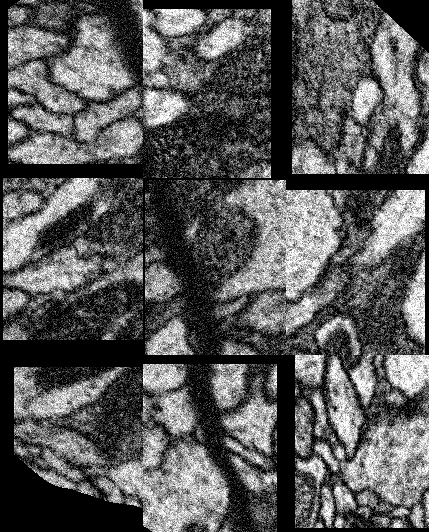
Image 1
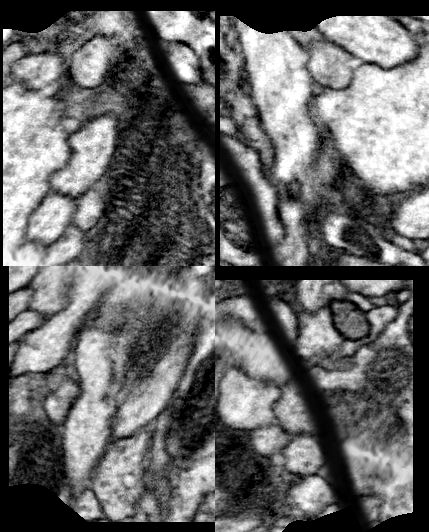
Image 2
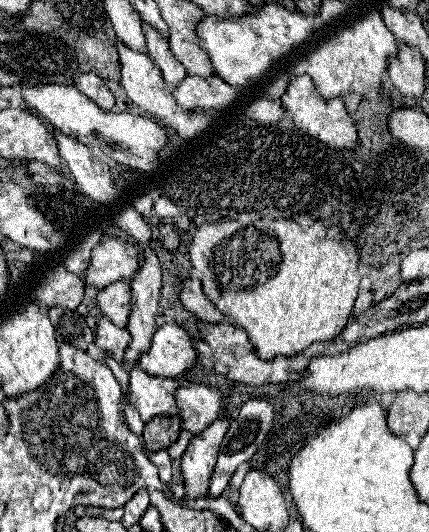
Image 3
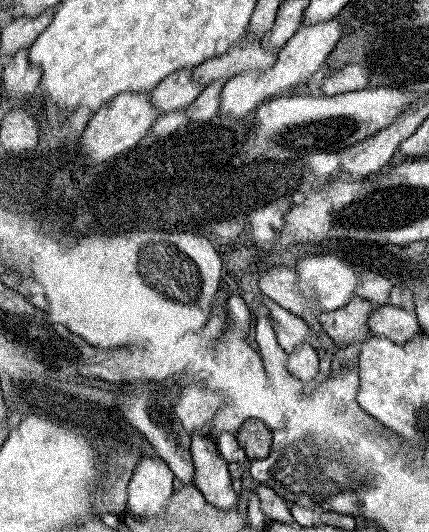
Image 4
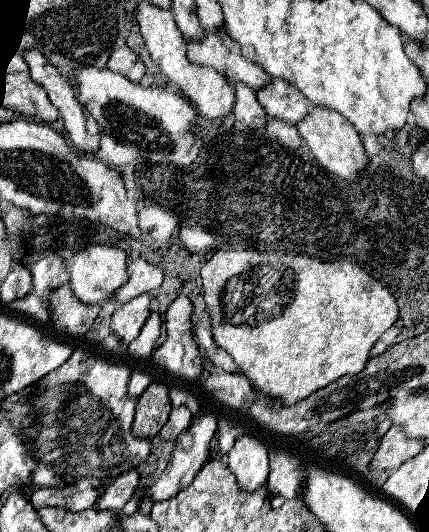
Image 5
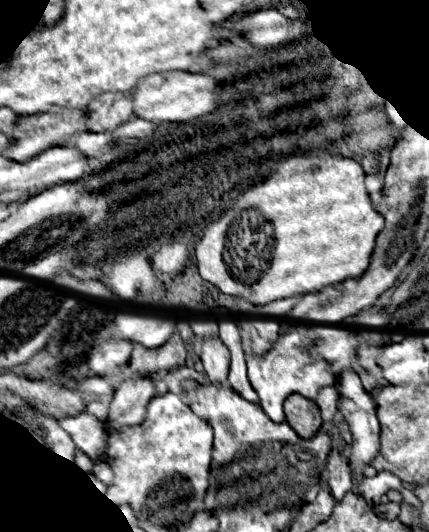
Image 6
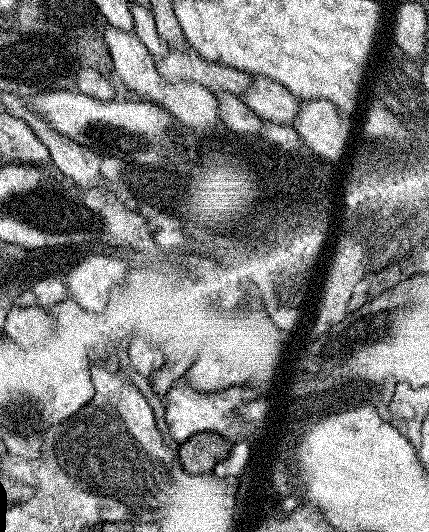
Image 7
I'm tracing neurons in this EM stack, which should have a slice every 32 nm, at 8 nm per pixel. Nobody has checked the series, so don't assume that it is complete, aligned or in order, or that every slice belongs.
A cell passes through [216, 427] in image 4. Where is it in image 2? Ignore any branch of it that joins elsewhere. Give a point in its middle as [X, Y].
[319, 339]

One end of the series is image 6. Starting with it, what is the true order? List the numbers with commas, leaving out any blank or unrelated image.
6, 5, 4, 7, 1, 3, 2

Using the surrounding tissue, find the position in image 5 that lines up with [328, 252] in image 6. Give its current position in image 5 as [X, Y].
[299, 360]

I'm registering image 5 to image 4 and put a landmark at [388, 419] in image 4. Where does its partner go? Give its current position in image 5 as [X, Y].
[35, 371]

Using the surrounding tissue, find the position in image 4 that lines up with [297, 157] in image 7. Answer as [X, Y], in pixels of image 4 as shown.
[153, 147]

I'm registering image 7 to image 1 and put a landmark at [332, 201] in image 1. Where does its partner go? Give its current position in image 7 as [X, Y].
[347, 300]

